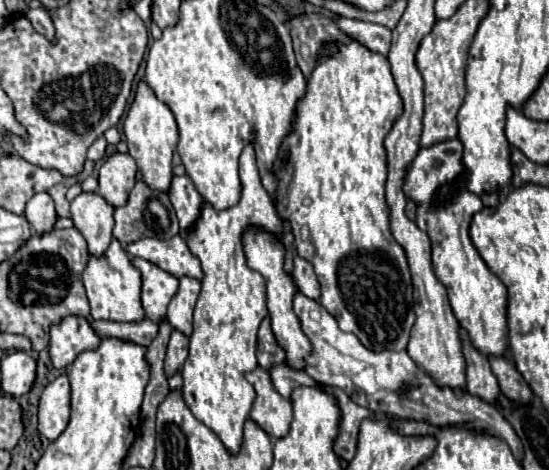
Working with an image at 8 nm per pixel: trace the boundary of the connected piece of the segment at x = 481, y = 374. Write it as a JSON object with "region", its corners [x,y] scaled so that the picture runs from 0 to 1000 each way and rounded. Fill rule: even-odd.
{"region":[[[838,698],[838,723],[842,723],[842,753],[849,766],[849,830],[863,843],[874,843],[878,851],[900,860],[907,838],[911,838],[911,821],[903,800],[893,787],[893,770],[889,762],[871,749],[852,715],[852,706],[845,698]]]}

